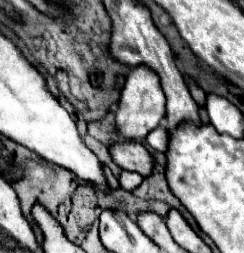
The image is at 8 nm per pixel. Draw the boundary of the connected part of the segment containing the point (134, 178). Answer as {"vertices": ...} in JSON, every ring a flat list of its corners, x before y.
{"vertices":[[122,170,122,174,120,174,120,186,124,188,124,190,128,190,128,192,132,192,134,188,138,188,140,184,142,184,142,176,140,174,136,174,136,172,128,172,128,170]]}

